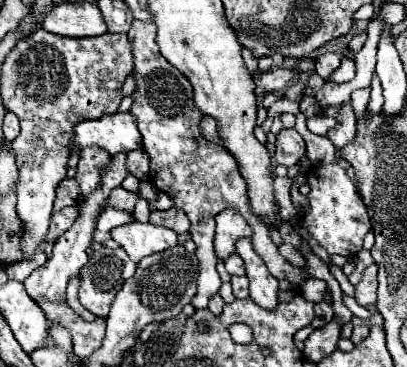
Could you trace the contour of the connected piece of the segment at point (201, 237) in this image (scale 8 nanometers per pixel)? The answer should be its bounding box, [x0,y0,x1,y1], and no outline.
[129,19,309,309]

